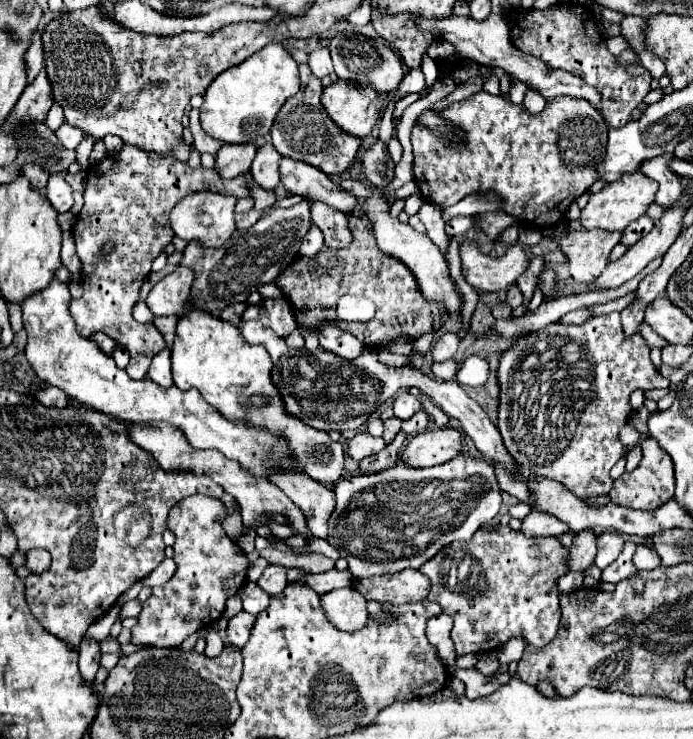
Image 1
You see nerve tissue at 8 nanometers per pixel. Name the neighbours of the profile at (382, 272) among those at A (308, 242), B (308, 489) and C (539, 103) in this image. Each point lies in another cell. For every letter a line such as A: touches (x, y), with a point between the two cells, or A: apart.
A: touches (311, 256)
B: apart
C: apart

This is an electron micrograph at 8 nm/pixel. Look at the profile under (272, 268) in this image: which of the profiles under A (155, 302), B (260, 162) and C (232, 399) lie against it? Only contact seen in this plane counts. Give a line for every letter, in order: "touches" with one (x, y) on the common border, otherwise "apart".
A: touches (193, 275)
B: apart
C: touches (203, 310)

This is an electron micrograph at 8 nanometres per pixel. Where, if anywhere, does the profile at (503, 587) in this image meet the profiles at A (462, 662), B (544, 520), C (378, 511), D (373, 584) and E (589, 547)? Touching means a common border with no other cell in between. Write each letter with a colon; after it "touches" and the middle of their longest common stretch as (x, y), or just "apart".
A: touches (468, 653)
B: touches (537, 536)
C: touches (458, 541)
D: touches (429, 581)
E: touches (568, 560)

